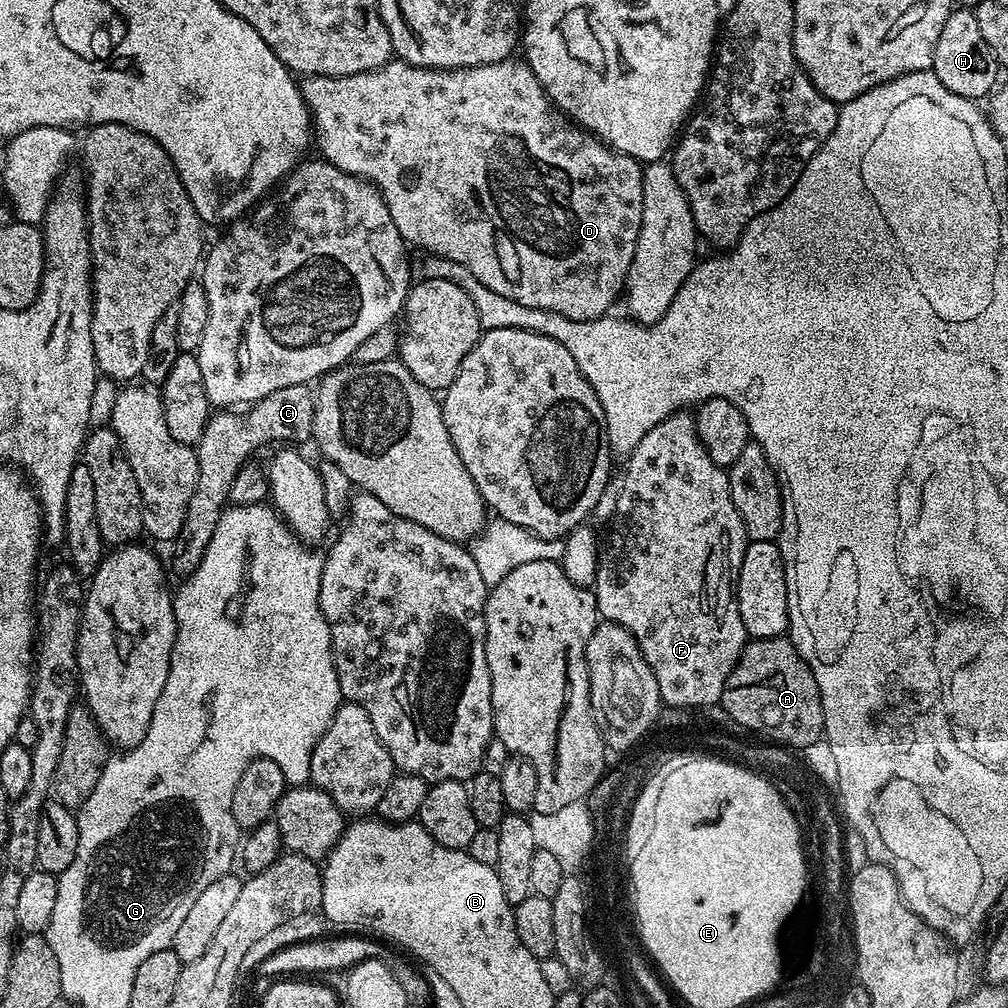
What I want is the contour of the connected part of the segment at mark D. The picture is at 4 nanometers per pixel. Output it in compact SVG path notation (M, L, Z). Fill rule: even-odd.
M393 58L369 72L349 76L305 76L299 86L312 121L315 147L316 144L320 147L319 155L338 170L359 176L379 190L405 245L425 248L425 253L441 261L457 260L465 264L479 287L494 290L494 294L502 294L502 298L522 302L522 306L557 312L571 320L599 320L613 311L612 303L621 299L630 262L634 262L634 246L642 226L644 170L641 161L615 152L599 136L572 123L542 90L538 78L534 78L523 59L509 58L473 68L419 68Z

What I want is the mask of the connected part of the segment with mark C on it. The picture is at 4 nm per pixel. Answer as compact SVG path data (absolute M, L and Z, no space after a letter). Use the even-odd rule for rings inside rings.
M308 384L282 386L282 390L274 390L274 394L256 401L247 410L220 410L209 419L200 443L195 445L198 482L186 510L182 530L170 544L172 568L180 578L191 576L194 569L200 566L206 546L210 546L210 538L214 536L214 530L220 521L220 514L229 503L228 495L234 478L238 470L253 459L252 452L258 451L263 444L274 443L275 440L284 440L280 442L287 442L292 446L300 446L296 444L309 443L312 440L315 401L313 389Z

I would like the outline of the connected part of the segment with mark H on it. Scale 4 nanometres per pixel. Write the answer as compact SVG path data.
M953 7L952 13L946 18L946 26L942 26L942 34L938 34L938 46L934 46L934 62L930 70L938 82L946 86L946 90L967 100L983 101L997 87L996 55L990 50L986 38L982 38L978 18L971 7Z

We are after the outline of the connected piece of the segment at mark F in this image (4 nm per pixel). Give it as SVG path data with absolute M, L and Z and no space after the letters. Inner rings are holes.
M681 410L672 413L654 430L634 446L634 450L626 458L628 464L624 468L624 480L620 484L620 497L616 503L616 514L610 521L612 533L608 541L603 541L602 551L597 562L597 574L594 583L596 594L597 613L607 623L622 626L638 642L654 678L658 682L661 701L672 708L708 708L711 704L721 703L724 687L729 674L740 660L740 653L744 650L746 633L744 623L740 617L740 611L736 605L736 576L744 561L744 549L746 547L746 533L744 523L734 506L734 498L730 494L730 482L727 471L721 465L715 464L710 454L702 446L702 442L696 436L696 417L691 411Z

